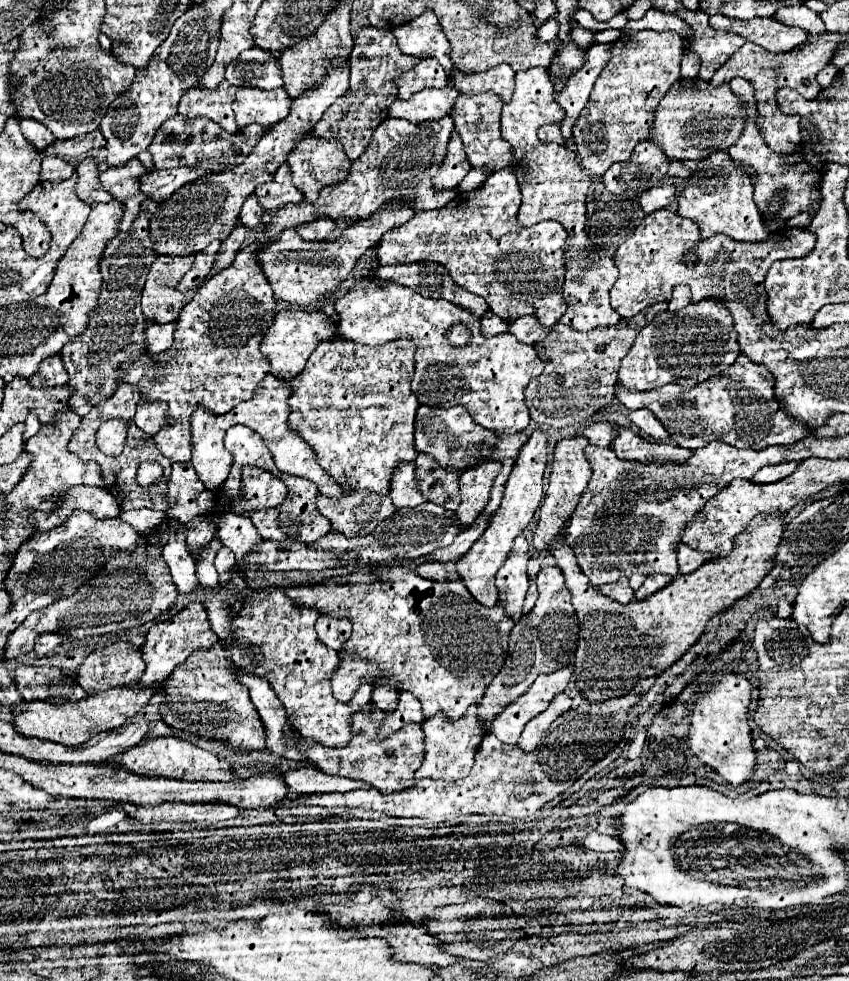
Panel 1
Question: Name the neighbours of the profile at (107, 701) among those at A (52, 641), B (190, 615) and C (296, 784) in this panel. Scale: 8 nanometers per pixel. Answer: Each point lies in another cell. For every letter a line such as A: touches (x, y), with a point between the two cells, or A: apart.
A: apart
B: touches (145, 686)
C: apart

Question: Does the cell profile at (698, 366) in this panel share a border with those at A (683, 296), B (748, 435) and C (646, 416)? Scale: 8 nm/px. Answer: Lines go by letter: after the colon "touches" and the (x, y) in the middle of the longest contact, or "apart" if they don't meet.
A: touches (679, 309)
B: touches (696, 383)
C: apart

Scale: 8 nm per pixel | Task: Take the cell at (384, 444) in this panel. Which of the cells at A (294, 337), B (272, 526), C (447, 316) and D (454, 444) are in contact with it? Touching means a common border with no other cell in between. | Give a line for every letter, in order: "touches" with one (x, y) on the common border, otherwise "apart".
A: touches (310, 355)
B: touches (322, 513)
C: touches (387, 343)
D: touches (413, 430)

